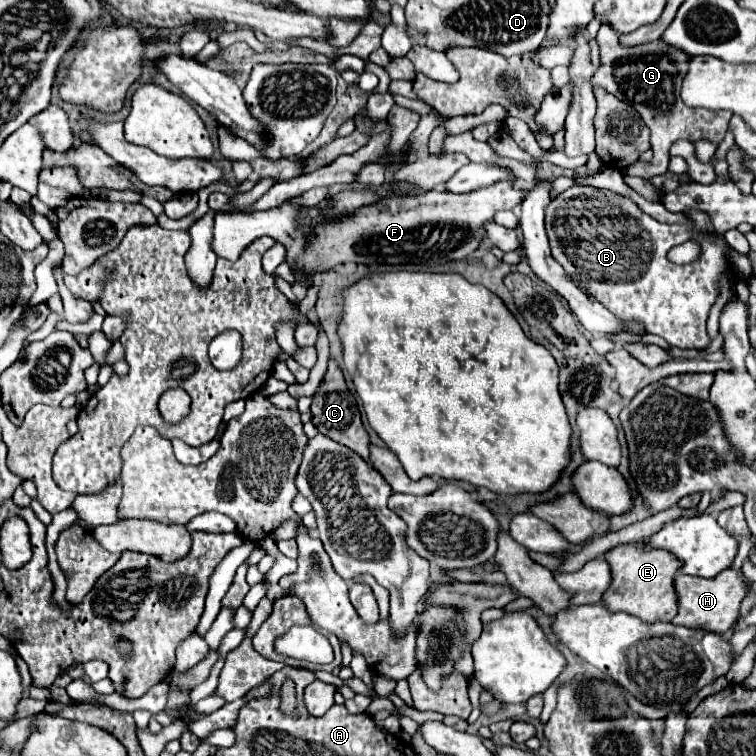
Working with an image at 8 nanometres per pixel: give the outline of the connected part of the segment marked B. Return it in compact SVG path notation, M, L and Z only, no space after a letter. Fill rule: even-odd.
M571 187L551 199L545 211L545 227L555 261L577 285L591 293L617 319L621 319L623 323L639 321L643 323L647 333L661 335L669 345L675 345L679 349L703 349L709 343L705 323L709 309L717 297L717 277L729 267L729 263L723 243L709 243L699 235L699 231L713 231L707 215L701 211L689 211L687 215L695 221L693 229L685 225L659 223L651 215L643 213L639 205L625 195L595 187ZM687 239L695 239L701 243L703 253L699 261L693 261L689 265L671 263L667 259L669 249L685 243Z

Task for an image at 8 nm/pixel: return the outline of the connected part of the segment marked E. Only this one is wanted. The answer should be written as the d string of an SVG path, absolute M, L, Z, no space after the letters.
M639 543L617 545L605 553L611 567L611 585L603 593L601 603L609 611L625 611L645 623L671 621L677 613L677 597L673 591L673 577L679 571L679 561L667 551L645 551Z

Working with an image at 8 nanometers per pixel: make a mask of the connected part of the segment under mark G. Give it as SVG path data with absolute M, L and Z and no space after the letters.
M603 23L597 33L597 43L601 47L601 67L591 77L593 87L601 87L617 99L629 103L651 129L651 149L653 163L647 169L647 177L661 175L669 165L669 149L677 139L687 139L691 143L699 139L711 141L715 147L723 141L727 133L727 121L733 113L727 111L709 111L709 109L691 109L683 105L679 97L683 73L687 73L685 61L689 55L683 51L671 49L661 41L653 41L647 45L637 45L635 49L621 47L617 41L617 33L609 23Z

